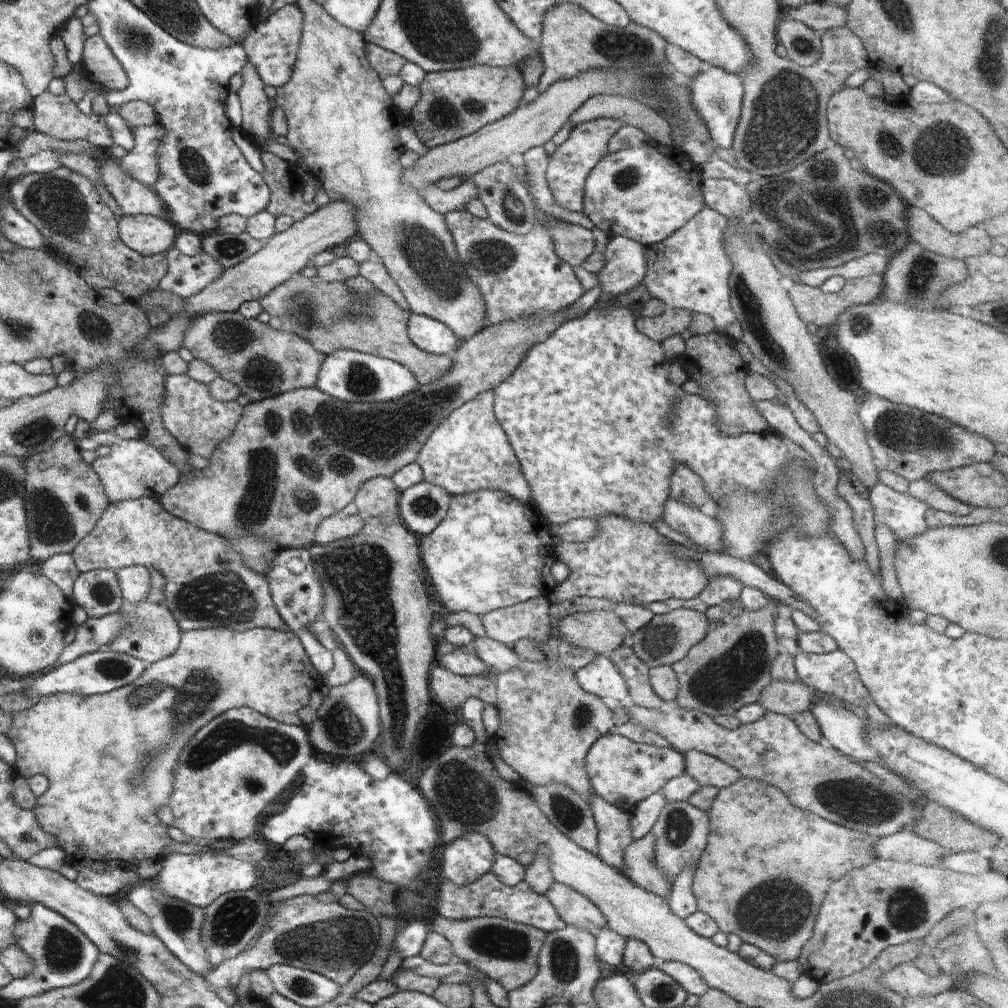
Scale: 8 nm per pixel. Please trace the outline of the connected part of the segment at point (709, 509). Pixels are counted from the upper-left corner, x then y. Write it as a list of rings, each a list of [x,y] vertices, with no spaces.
[[[678,464],[670,476],[669,496],[676,502],[700,508],[708,517],[716,516],[716,505],[710,494],[706,493],[704,482],[686,464]]]

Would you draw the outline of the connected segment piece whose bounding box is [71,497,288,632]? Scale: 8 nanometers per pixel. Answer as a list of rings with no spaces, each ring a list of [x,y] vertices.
[[[143,497],[138,500],[124,500],[110,503],[101,521],[90,535],[78,542],[71,553],[80,573],[98,570],[117,570],[131,565],[141,565],[148,570],[158,570],[166,584],[164,596],[166,606],[182,632],[204,628],[226,628],[246,631],[265,627],[287,632],[287,625],[280,618],[273,605],[269,584],[264,576],[257,574],[242,563],[241,555],[225,537],[204,531],[169,514],[159,505],[156,498]]]

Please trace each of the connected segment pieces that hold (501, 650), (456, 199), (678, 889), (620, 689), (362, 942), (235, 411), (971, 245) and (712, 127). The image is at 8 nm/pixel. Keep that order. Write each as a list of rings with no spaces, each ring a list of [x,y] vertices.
[[[489,637],[474,638],[472,648],[473,654],[480,658],[488,668],[500,673],[508,672],[518,666],[519,660],[513,650]]]
[[[467,178],[460,186],[454,190],[442,190],[436,184],[426,188],[422,194],[426,204],[430,206],[436,213],[446,215],[448,212],[456,210],[465,210],[466,202],[472,200],[476,196],[476,186],[474,182]]]
[[[688,864],[674,880],[671,892],[663,897],[670,910],[679,918],[686,919],[697,912],[697,903],[691,892],[692,878],[694,878],[694,864]]]
[[[597,654],[593,662],[575,672],[575,677],[578,686],[588,694],[602,700],[613,698],[622,703],[628,702],[629,692],[624,678],[604,655]]]
[[[296,896],[288,902],[288,907],[278,912],[277,919],[272,923],[270,930],[260,934],[255,942],[238,956],[234,956],[231,960],[222,960],[219,967],[208,972],[208,976],[203,976],[203,978],[206,978],[206,982],[212,984],[213,988],[232,989],[236,987],[242,974],[250,974],[254,970],[266,971],[272,964],[282,964],[322,974],[326,976],[326,979],[334,980],[334,983],[342,987],[348,984],[348,980],[375,954],[381,933],[379,918],[380,916],[370,911],[344,908],[336,902],[321,901],[318,897]]]
[[[167,375],[164,378],[164,402],[160,408],[160,418],[164,427],[188,454],[196,454],[210,459],[212,452],[224,442],[236,428],[242,406],[237,401],[216,400],[208,392],[208,385],[200,384],[187,375]]]
[[[908,206],[907,234],[909,239],[920,244],[925,250],[945,258],[966,258],[966,256],[982,256],[990,250],[990,238],[980,228],[968,228],[962,234],[944,232],[944,228],[934,222],[926,212]]]
[[[711,66],[696,74],[690,80],[690,104],[696,110],[696,114],[704,120],[712,140],[720,148],[730,150],[732,148],[735,131],[740,119],[744,86],[742,80],[735,73],[730,73],[722,68]]]

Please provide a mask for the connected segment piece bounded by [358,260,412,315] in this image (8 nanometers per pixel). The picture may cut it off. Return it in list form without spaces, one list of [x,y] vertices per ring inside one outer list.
[[[366,260],[362,264],[358,263],[358,272],[363,278],[370,280],[380,293],[388,296],[399,308],[412,315],[410,310],[408,310],[408,304],[400,288],[398,288],[398,284],[390,277],[390,274],[381,262]]]

